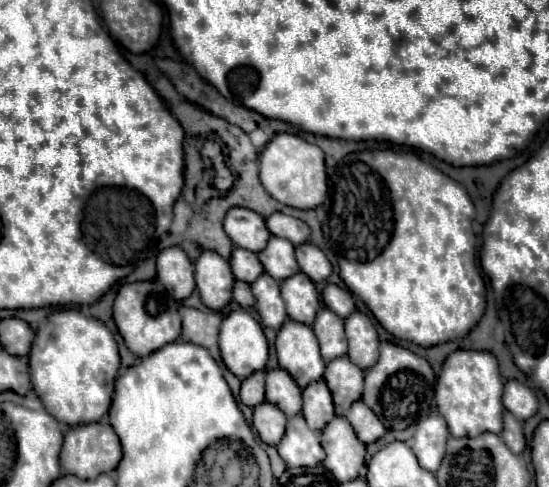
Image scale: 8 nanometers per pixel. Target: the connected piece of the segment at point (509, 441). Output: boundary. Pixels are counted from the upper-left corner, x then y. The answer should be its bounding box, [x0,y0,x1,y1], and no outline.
[502,412,526,454]

